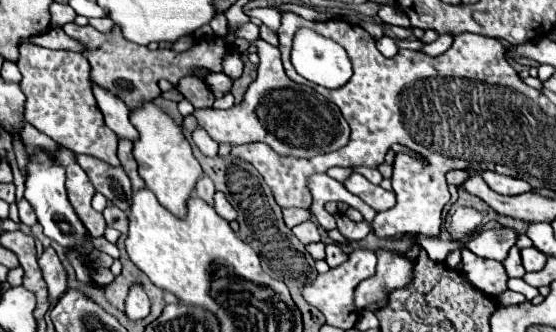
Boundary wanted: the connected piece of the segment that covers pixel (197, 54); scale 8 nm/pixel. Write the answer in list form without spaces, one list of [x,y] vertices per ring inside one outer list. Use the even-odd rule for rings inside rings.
[[[67,23],[63,25],[63,31],[85,43],[87,45],[87,53],[85,57],[89,59],[91,65],[91,79],[109,89],[111,93],[119,95],[127,107],[139,107],[143,101],[151,101],[159,95],[159,87],[157,81],[159,79],[167,79],[173,87],[179,85],[179,81],[187,75],[195,75],[195,71],[209,71],[209,73],[221,73],[223,71],[223,59],[229,51],[227,43],[221,37],[211,37],[211,39],[201,39],[201,43],[195,43],[193,47],[189,47],[183,53],[175,53],[173,49],[147,49],[141,45],[135,45],[127,39],[123,39],[123,33],[119,33],[119,25],[113,25],[113,29],[109,33],[101,33],[97,29],[93,29],[91,25],[87,27],[79,27],[75,23]]]

